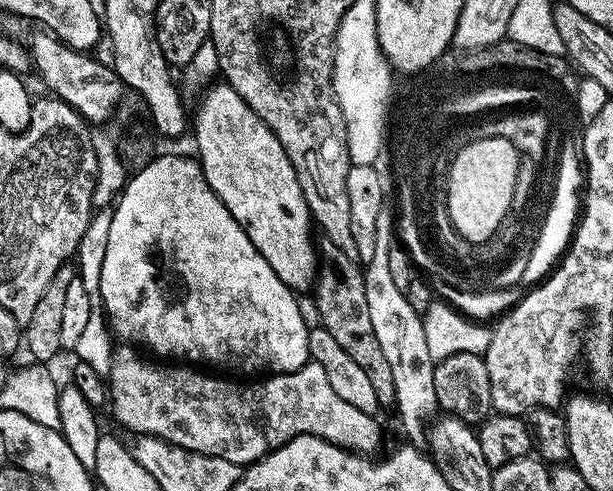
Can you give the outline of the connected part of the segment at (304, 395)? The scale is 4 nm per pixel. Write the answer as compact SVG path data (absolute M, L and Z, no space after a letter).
M120 344L115 349L109 374L109 408L131 435L160 437L170 445L201 455L217 455L240 467L260 461L266 453L270 453L278 445L284 445L290 437L302 433L317 435L329 443L340 445L342 449L364 455L374 454L374 449L383 441L383 433L375 422L376 418L365 411L357 411L353 403L345 403L345 399L341 399L341 395L333 391L325 369L316 361L310 360L292 373L272 373L262 379L248 380L251 382L246 385L243 381L226 381L223 377L198 373L195 370L198 368L188 367L183 363L146 361L134 352L138 353L130 344Z

